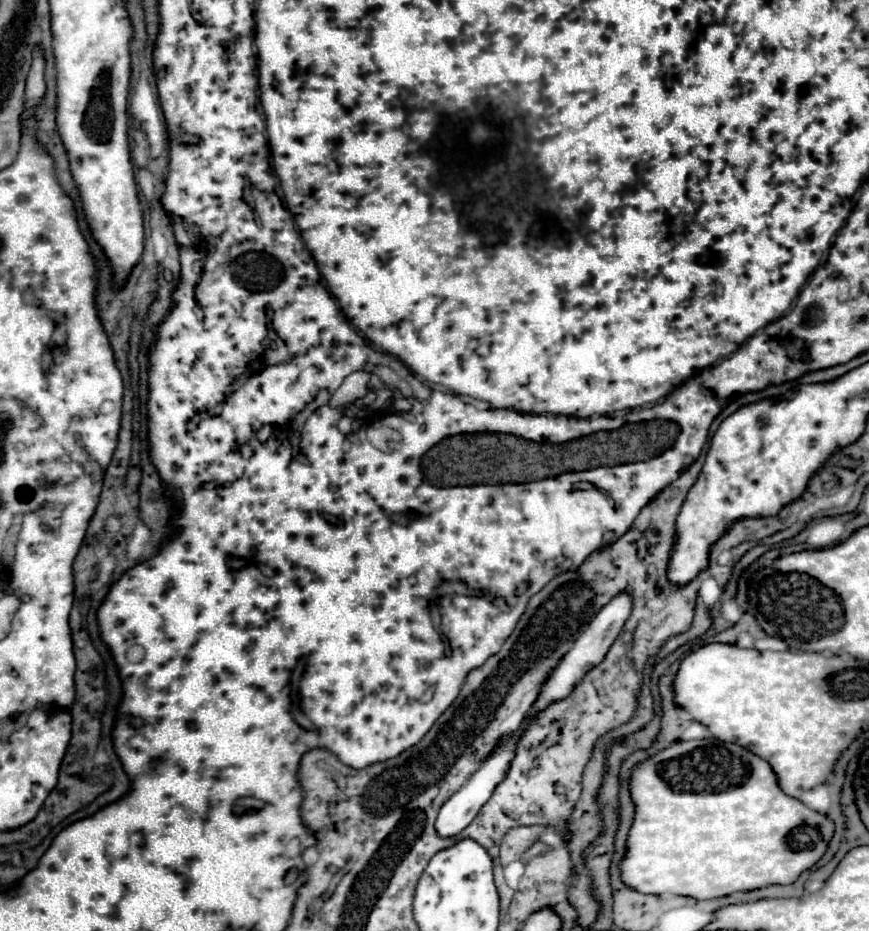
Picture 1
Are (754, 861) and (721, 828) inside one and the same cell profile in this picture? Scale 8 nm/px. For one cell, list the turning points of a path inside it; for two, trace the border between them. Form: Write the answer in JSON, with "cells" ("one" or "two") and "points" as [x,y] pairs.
{"cells":"one","points":[[742,848]]}

